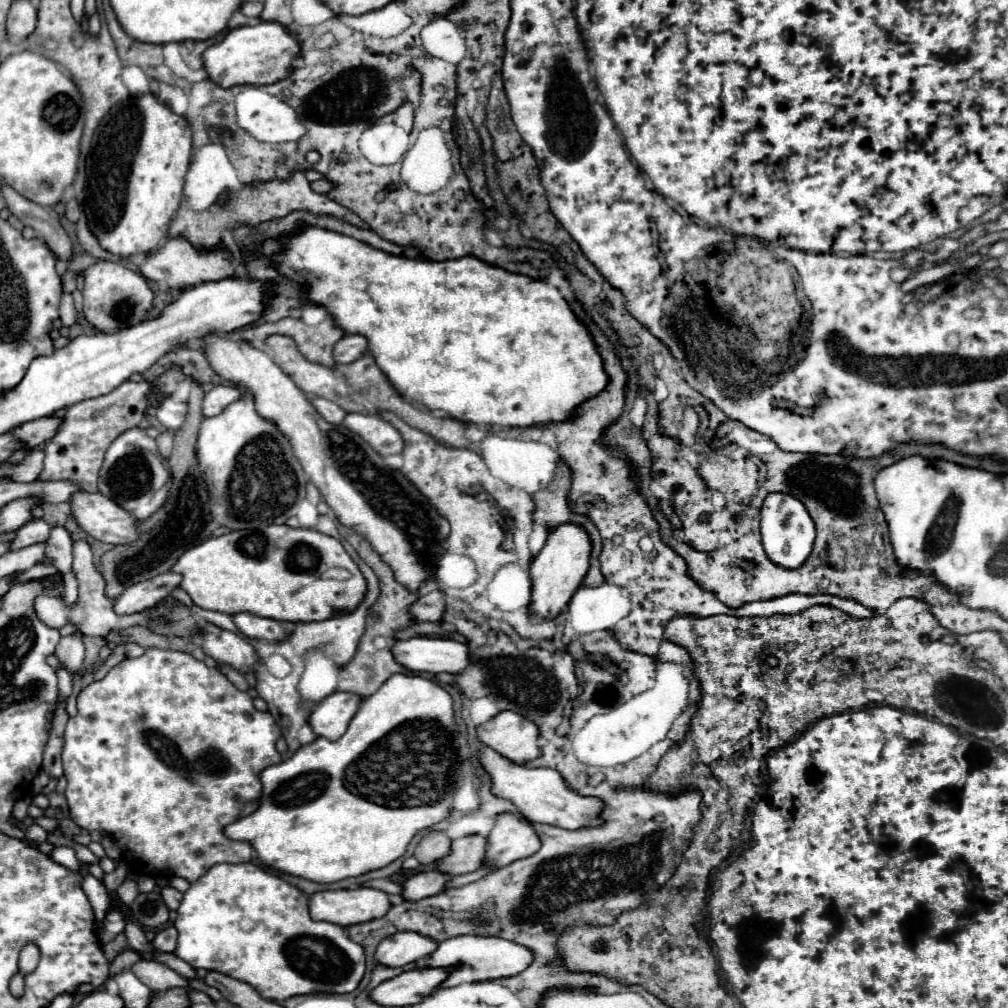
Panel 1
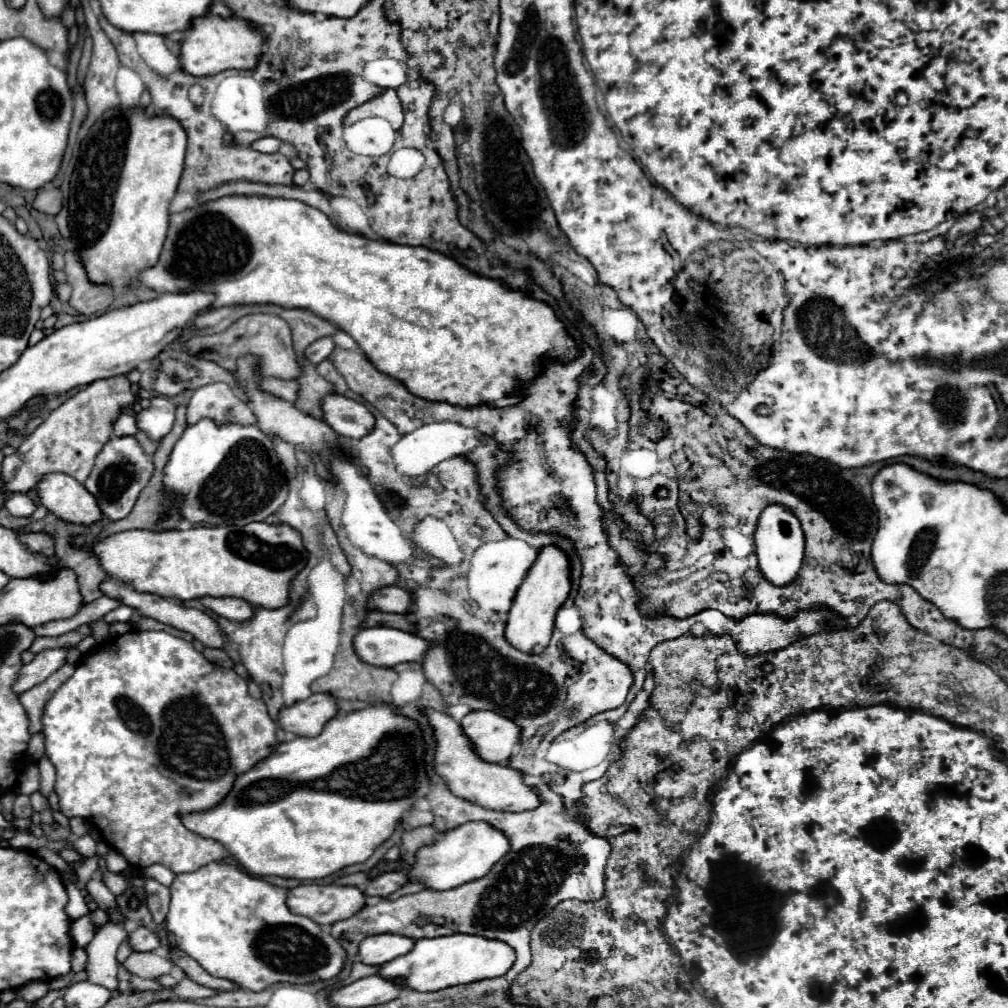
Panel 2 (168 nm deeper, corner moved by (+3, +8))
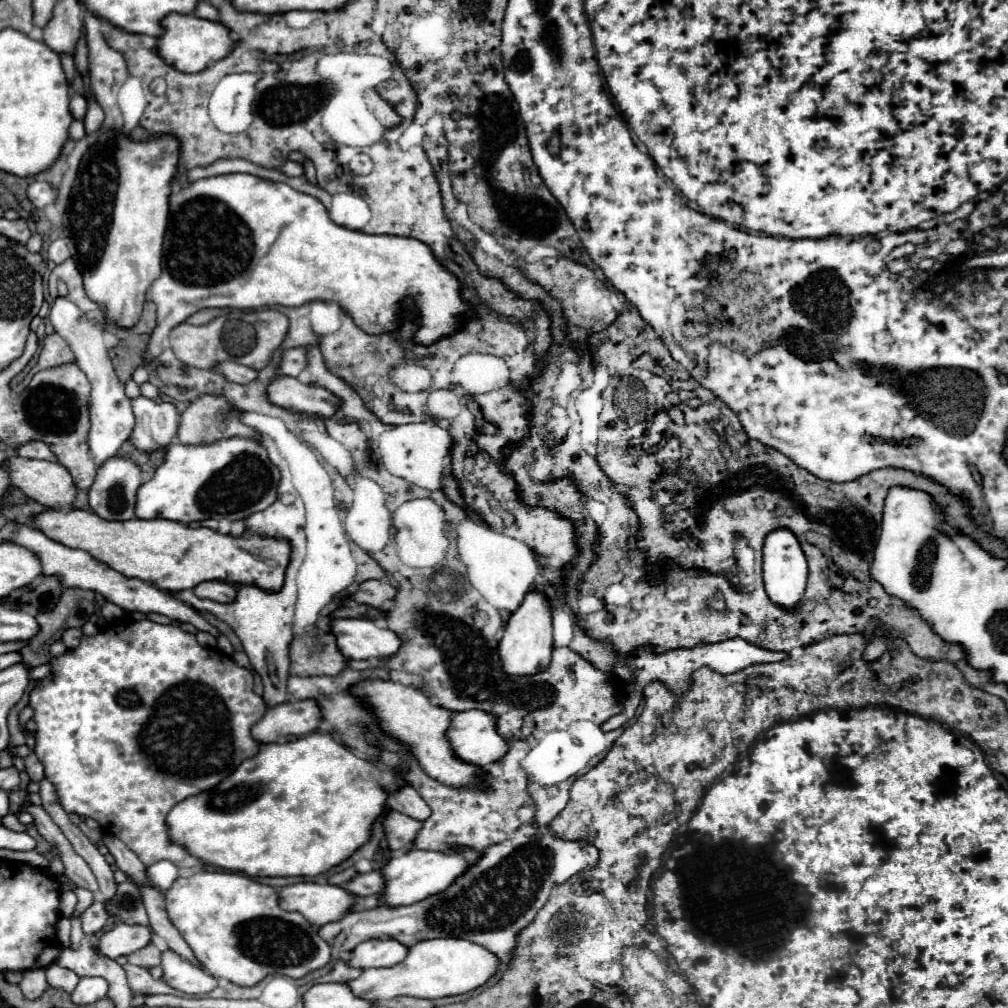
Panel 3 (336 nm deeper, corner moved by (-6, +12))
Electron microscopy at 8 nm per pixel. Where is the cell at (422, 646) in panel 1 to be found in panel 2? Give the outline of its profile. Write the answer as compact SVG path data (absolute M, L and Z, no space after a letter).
M363 628L353 640L361 660L373 666L397 666L403 662L421 662L431 650L431 640L397 628Z

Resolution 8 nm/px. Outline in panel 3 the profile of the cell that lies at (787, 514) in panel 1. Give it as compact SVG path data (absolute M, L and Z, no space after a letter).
M778 528L778 530L770 532L766 536L766 542L762 548L762 560L764 560L762 578L764 578L764 588L766 588L768 598L772 600L772 604L792 612L802 600L802 594L806 588L806 578L808 578L808 564L806 564L804 552L802 552L796 536L786 528Z

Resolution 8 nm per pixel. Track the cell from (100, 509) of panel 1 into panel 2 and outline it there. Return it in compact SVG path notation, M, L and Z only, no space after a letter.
M67 474L45 476L37 484L37 490L41 504L65 522L91 526L105 518L103 512L99 512L99 504L95 504L95 496Z

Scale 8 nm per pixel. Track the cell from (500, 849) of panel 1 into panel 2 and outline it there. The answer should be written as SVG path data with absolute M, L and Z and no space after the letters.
M467 822L451 832L447 832L441 840L431 846L425 846L417 852L417 862L411 868L409 878L425 882L427 888L433 890L449 890L473 880L487 876L487 872L511 850L511 842L503 832L491 828L487 822Z

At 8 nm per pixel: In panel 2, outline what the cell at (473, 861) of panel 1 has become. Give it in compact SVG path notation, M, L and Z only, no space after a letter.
M421 826L415 828L411 832L403 834L403 844L401 844L401 856L405 862L415 864L415 854L419 848L423 846L431 846L437 838L439 838L439 830L435 830L433 826Z

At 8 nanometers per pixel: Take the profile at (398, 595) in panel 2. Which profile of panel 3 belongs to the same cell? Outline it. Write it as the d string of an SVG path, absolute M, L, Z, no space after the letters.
M366 580L358 586L358 590L350 598L380 610L384 608L386 602L394 600L394 596L396 596L396 588L392 588L386 580Z

